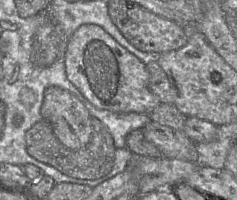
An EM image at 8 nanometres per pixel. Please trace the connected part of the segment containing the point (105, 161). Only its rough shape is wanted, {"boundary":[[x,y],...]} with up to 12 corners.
{"boundary":[[92,117],[92,135],[70,150],[42,119],[26,132],[30,156],[84,180],[106,176],[116,147]]}

